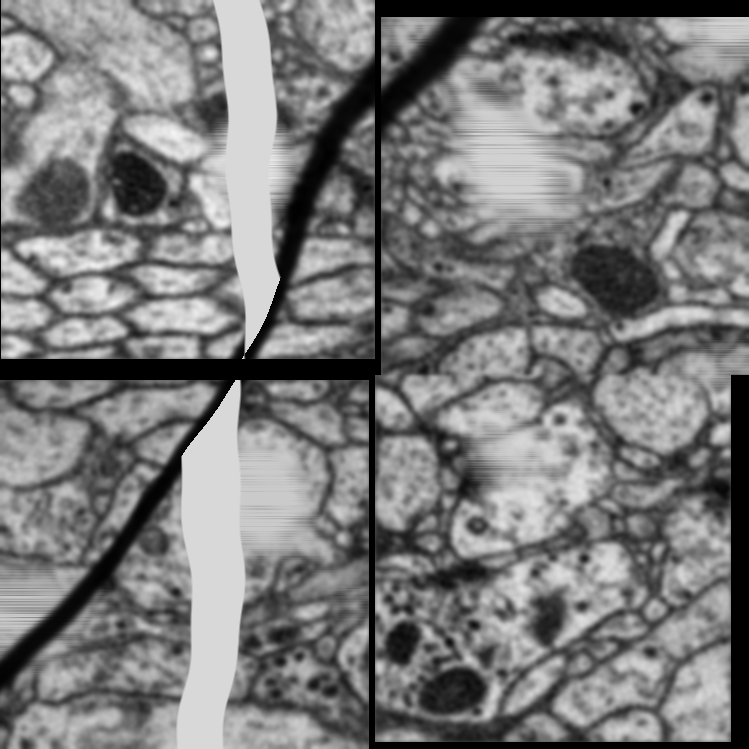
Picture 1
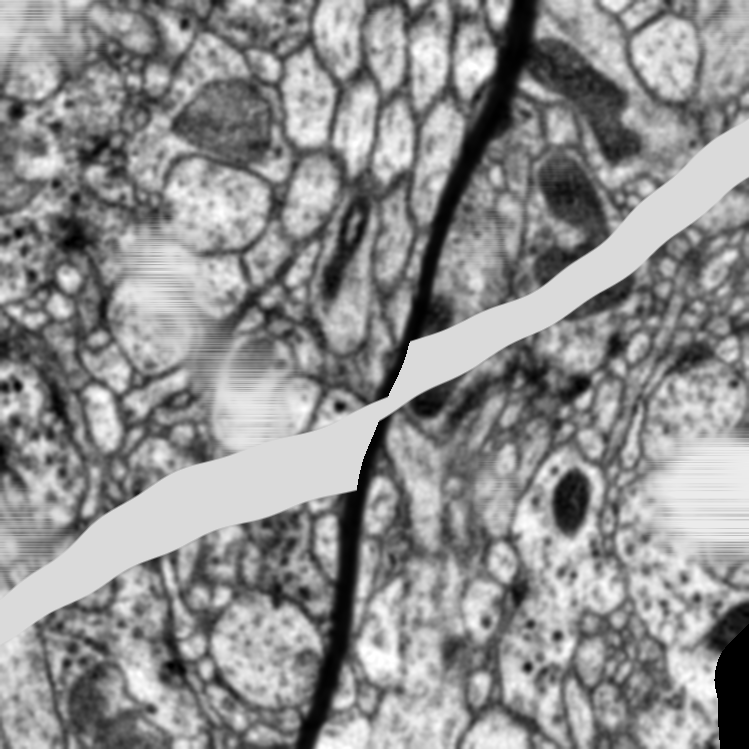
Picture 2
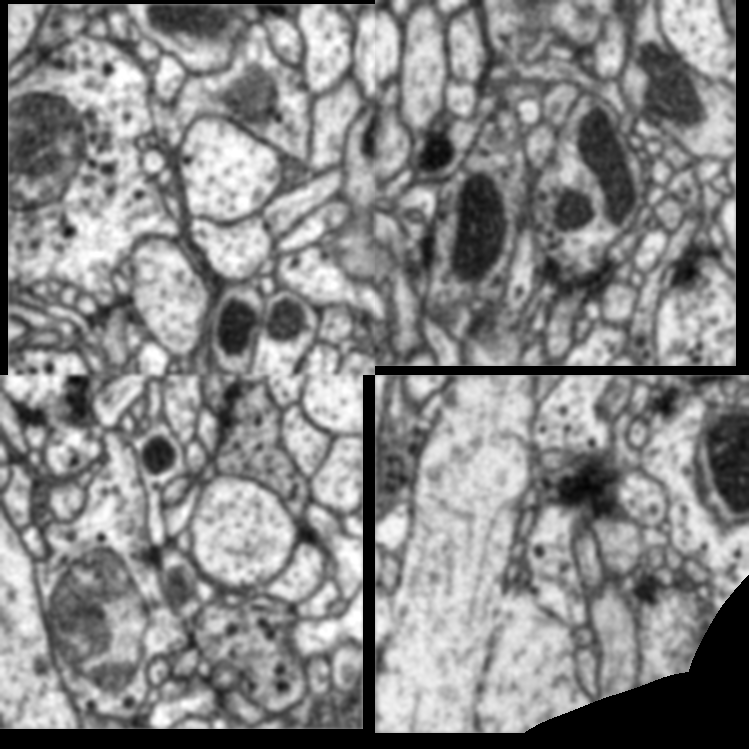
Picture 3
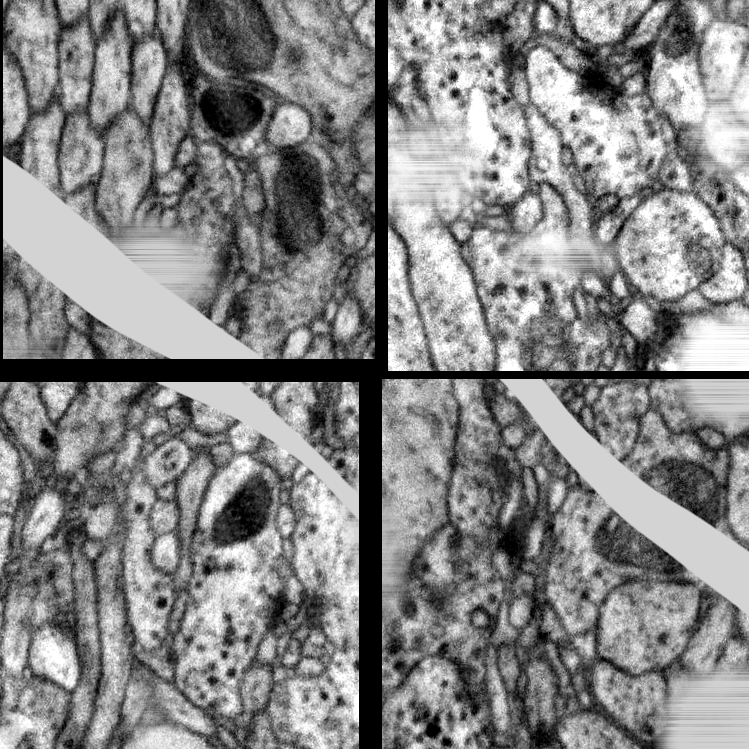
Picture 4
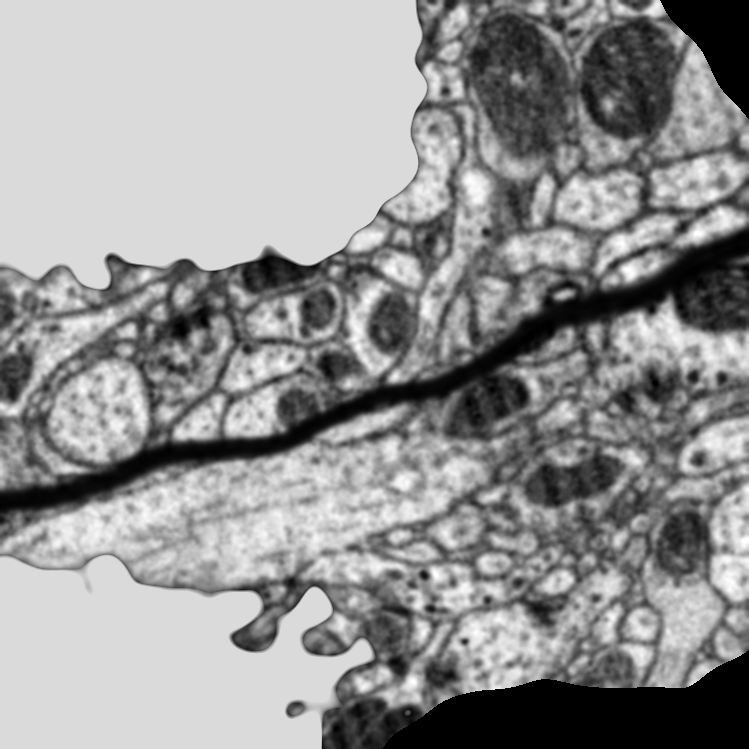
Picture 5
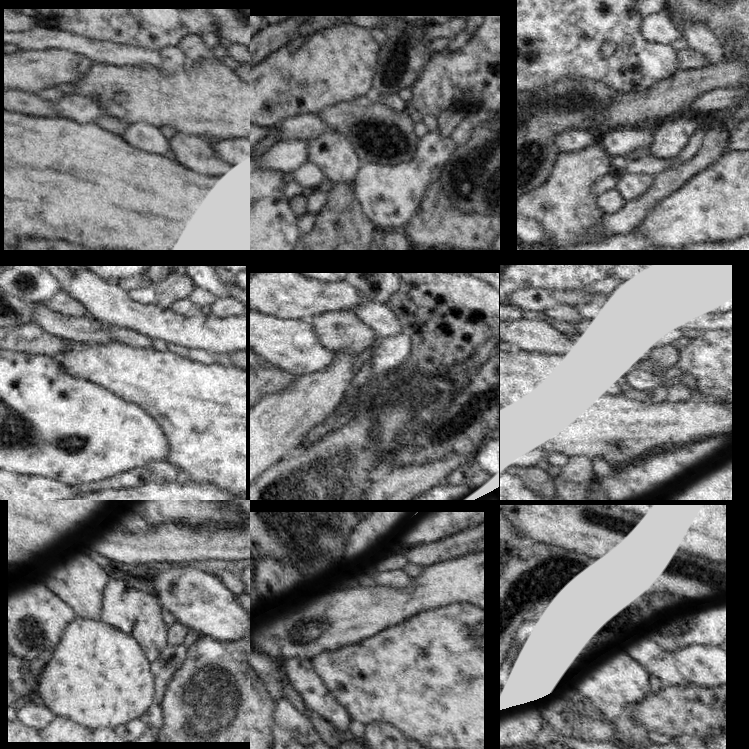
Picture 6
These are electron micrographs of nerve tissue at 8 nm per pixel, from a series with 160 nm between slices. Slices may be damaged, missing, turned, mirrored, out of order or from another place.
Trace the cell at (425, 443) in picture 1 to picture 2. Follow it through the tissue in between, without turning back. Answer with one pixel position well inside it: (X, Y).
(152, 329)

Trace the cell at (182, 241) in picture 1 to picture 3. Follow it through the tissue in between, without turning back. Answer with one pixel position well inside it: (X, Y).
(467, 45)

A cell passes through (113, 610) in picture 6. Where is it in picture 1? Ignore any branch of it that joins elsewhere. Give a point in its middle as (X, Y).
(703, 366)

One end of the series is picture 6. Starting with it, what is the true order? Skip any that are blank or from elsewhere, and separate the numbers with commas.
6, 5, 3, 2, 4, 1

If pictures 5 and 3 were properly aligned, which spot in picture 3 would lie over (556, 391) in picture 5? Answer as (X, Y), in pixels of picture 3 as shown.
(503, 142)

